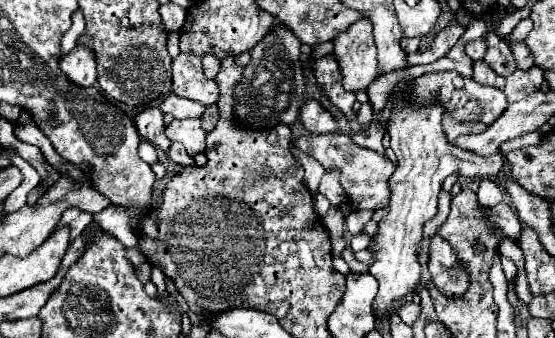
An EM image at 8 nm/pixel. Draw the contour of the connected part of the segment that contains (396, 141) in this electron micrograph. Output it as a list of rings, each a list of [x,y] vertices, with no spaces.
[[[413,79],[399,81],[389,93],[391,117],[387,121],[387,133],[391,137],[389,147],[397,155],[397,169],[389,179],[389,213],[377,223],[377,233],[367,245],[367,249],[375,253],[375,261],[369,265],[369,273],[379,281],[379,293],[373,301],[375,319],[389,317],[389,313],[397,307],[395,303],[403,301],[411,293],[417,293],[421,281],[421,265],[417,255],[421,251],[423,225],[437,213],[437,195],[445,177],[451,173],[465,175],[467,179],[495,177],[505,163],[505,153],[501,151],[491,157],[473,157],[471,153],[449,145],[441,127],[441,105],[411,107],[409,103],[399,103],[397,97],[411,91],[411,81]]]

